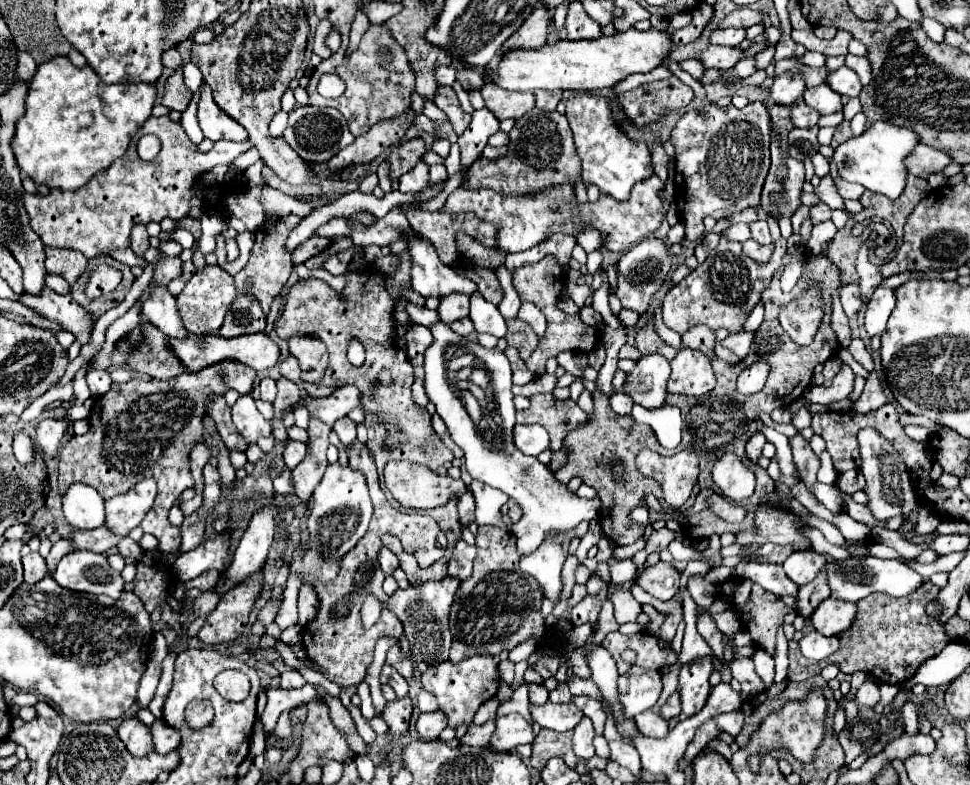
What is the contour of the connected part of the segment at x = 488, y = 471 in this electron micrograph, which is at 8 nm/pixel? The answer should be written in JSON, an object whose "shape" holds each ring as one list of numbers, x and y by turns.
{"shape":[[442,321,436,323,430,331,434,335,434,343,424,353,428,399,434,401,436,413,444,419,452,441,464,451,464,465,466,465,468,473,472,475,472,479,478,479,490,487,504,491,510,499,514,499,520,505,522,517,512,527,512,533,516,535,518,553,530,555,554,533,566,535,582,519,598,515,598,509,602,507,600,497,584,499,584,497,578,497,576,493,572,493,568,489,568,485,560,483,554,477,554,473,546,465,542,465,536,457,530,457,530,455,524,455,522,451,518,451,518,447,514,445,512,433,496,433,492,437,492,441,486,441,478,433,470,415,466,413,460,397,452,391,452,371,456,371,456,367,464,367,464,361,462,361,464,357,472,357,472,363,468,363,468,365,480,367,488,373,492,389,494,389,494,397,498,399,498,415,502,417,502,427,498,427,496,431,512,431,516,425,516,409,514,409,514,401,512,401,514,395,510,391,512,371,510,371,510,363,508,363,506,355,502,351,496,351,496,349,484,349,476,341,472,341,470,337,462,337,458,333,452,333,452,329,446,327]]}

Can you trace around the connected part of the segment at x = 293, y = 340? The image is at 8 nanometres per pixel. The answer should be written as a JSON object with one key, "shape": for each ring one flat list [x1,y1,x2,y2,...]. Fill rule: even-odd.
{"shape":[[294,335,290,337,288,347,302,365,302,379,308,383,318,383,318,377,322,377,326,369,326,345,312,335]]}

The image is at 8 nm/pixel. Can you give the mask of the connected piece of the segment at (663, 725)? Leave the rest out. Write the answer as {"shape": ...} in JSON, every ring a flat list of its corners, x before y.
{"shape":[[646,709,644,713,636,715,636,725,648,737,664,737,668,733,668,723,652,709]]}

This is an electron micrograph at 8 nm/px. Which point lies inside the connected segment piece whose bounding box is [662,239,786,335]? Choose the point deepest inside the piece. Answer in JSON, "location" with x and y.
{"location":[721,292]}

